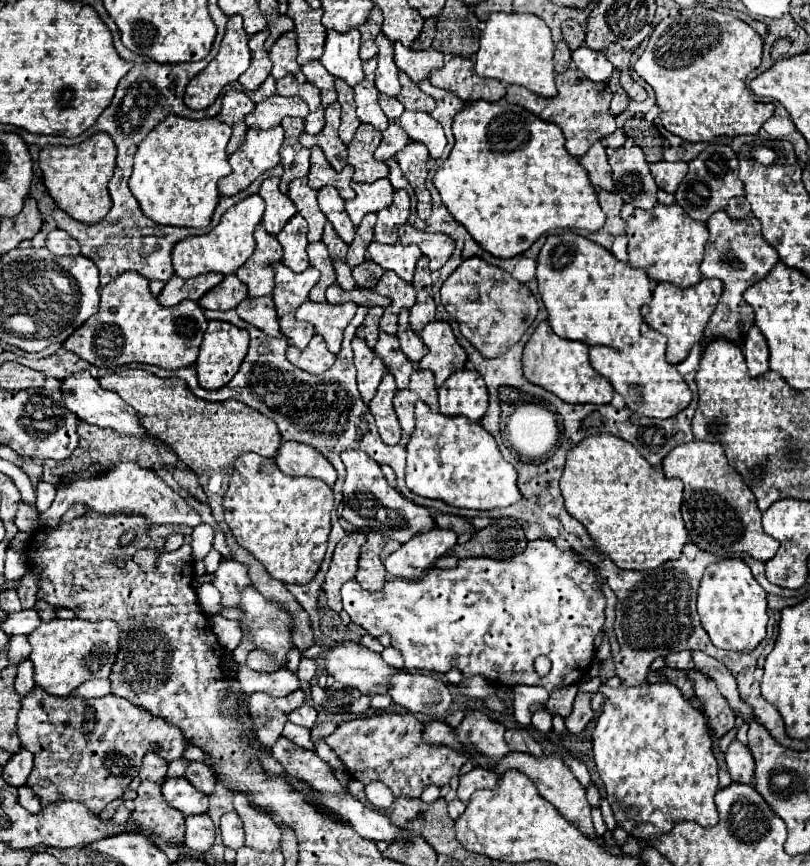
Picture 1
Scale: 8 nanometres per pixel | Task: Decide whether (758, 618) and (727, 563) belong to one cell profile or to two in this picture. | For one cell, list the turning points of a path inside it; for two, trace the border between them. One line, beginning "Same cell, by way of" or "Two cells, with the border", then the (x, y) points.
Same cell, by way of (758, 612), (731, 605)

